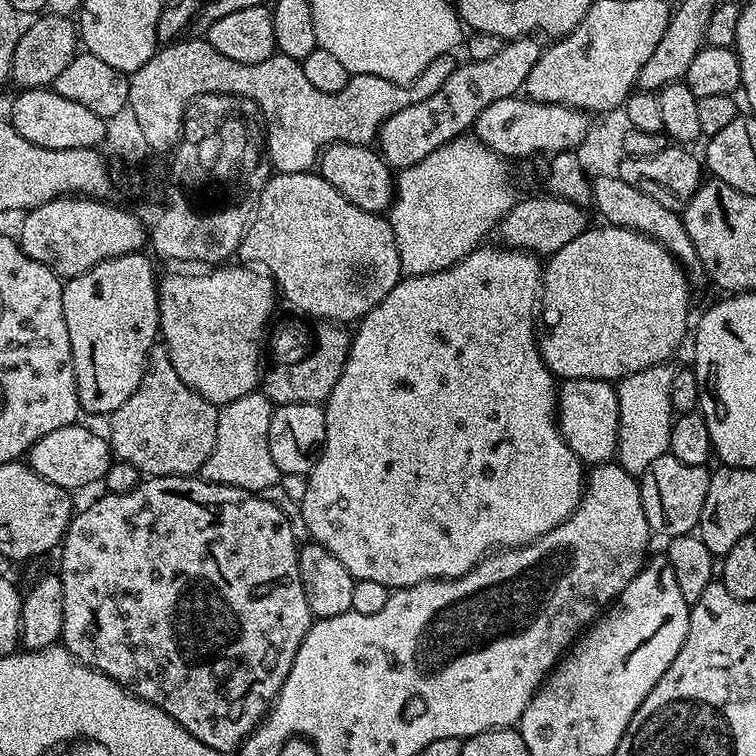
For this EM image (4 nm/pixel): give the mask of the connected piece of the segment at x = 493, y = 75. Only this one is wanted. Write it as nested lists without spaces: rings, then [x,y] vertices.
[[[531,35],[509,40],[504,49],[494,58],[486,58],[486,62],[468,60],[461,63],[442,82],[442,87],[430,98],[422,98],[422,102],[414,102],[414,106],[406,106],[406,110],[398,110],[398,114],[390,114],[384,125],[380,127],[378,151],[380,157],[393,170],[409,168],[426,154],[438,150],[443,144],[449,144],[457,136],[465,135],[475,125],[478,114],[486,110],[486,106],[494,106],[498,98],[510,98],[524,88],[530,70],[534,70],[534,62],[540,57],[542,44]]]

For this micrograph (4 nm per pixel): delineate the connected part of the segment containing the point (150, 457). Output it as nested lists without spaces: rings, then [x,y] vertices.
[[[163,343],[153,344],[148,352],[148,361],[144,364],[142,382],[138,382],[138,390],[118,406],[110,414],[107,421],[107,439],[117,461],[133,464],[145,477],[150,476],[190,476],[199,473],[200,468],[210,458],[214,450],[214,438],[218,438],[218,408],[202,394],[190,390],[178,373],[174,370],[174,362],[170,362],[170,354]]]

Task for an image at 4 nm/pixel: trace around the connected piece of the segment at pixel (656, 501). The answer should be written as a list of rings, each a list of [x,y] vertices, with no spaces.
[[[671,454],[654,458],[644,475],[639,477],[642,510],[646,514],[646,522],[653,533],[663,538],[687,536],[697,531],[702,514],[702,506],[706,503],[706,490],[710,490],[710,472],[705,466],[686,466],[686,462],[678,462]]]

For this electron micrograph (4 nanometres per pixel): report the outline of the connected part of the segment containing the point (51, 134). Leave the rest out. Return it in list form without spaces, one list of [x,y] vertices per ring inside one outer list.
[[[51,87],[25,88],[19,95],[12,104],[10,122],[22,138],[54,150],[95,148],[105,139],[105,117],[90,114],[86,106],[78,106],[78,102],[70,102],[70,98],[62,98],[62,94]]]

